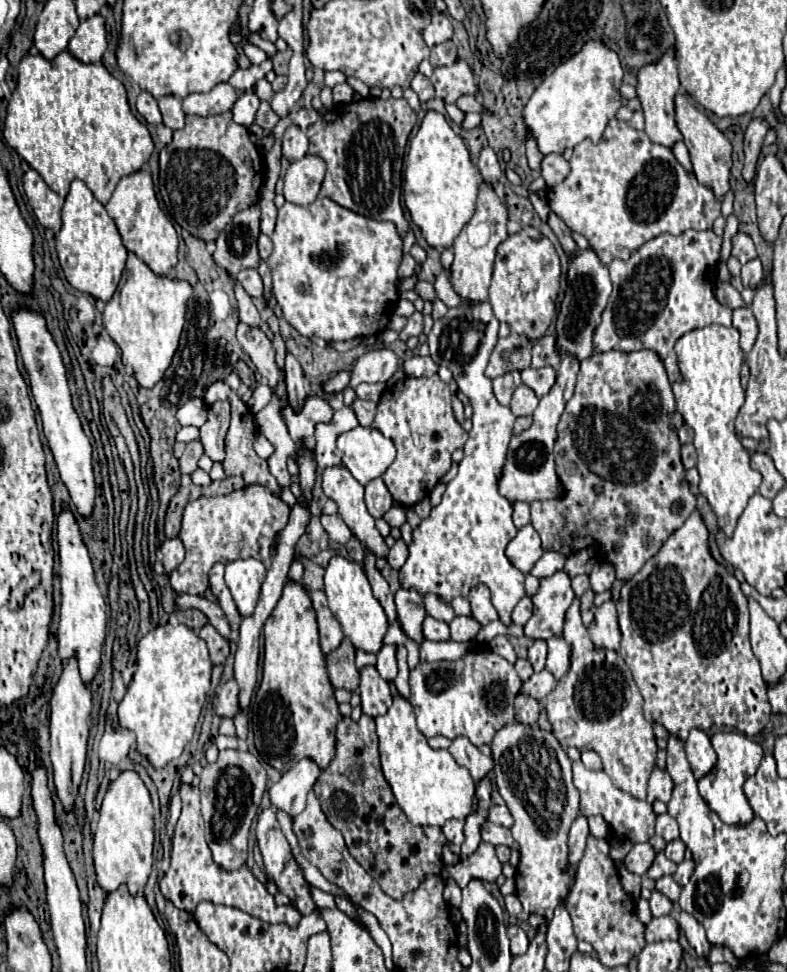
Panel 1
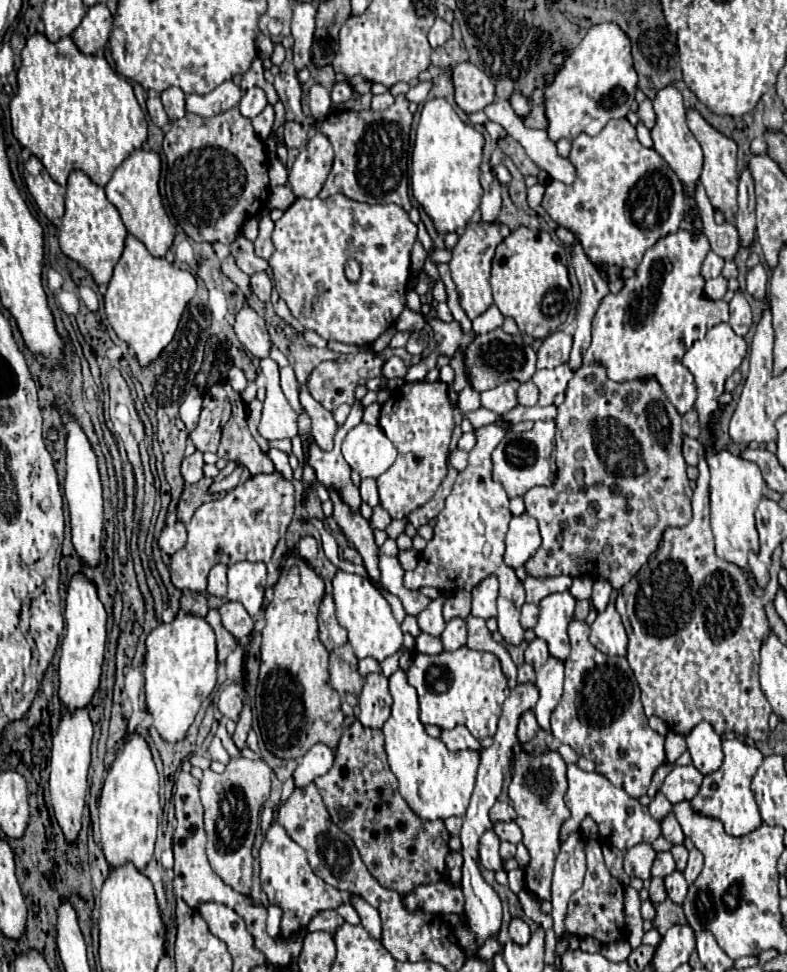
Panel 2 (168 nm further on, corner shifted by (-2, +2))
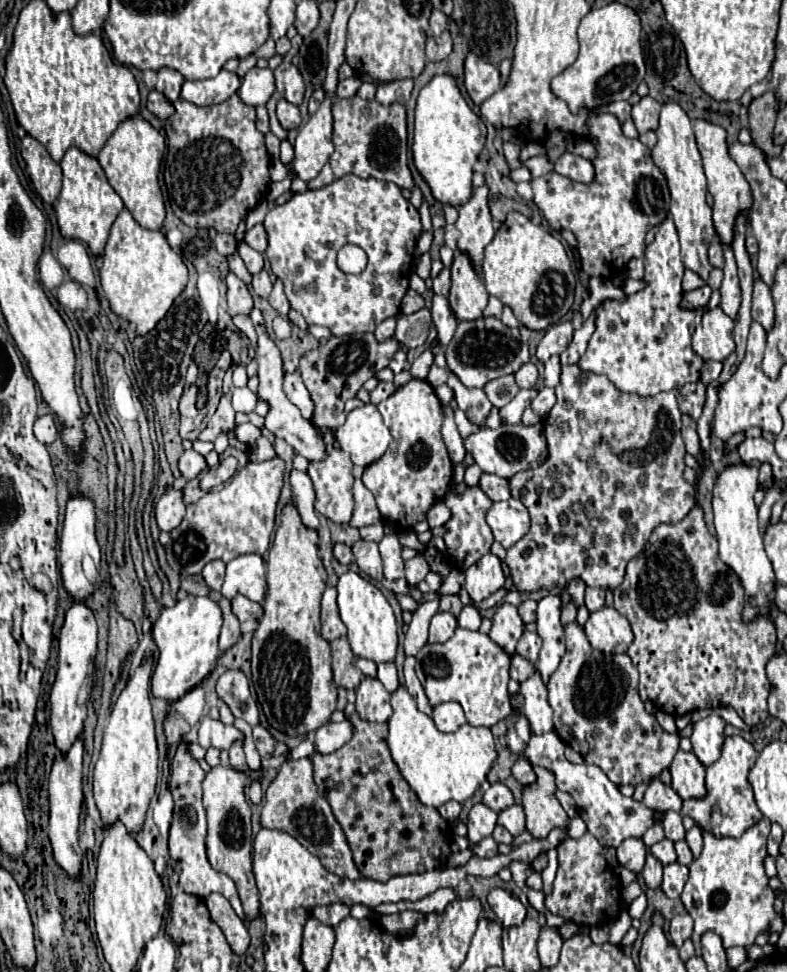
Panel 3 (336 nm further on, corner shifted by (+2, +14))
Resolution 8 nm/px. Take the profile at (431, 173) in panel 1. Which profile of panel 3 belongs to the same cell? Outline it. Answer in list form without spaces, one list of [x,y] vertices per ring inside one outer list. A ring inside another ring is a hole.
[[[438,75],[422,87],[416,103],[416,127],[412,157],[418,173],[442,205],[458,207],[472,195],[474,163],[484,147],[486,131],[482,119],[468,107],[450,75]]]

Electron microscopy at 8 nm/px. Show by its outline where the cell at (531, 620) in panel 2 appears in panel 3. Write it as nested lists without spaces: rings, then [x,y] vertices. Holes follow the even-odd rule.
[[[532,599],[522,601],[520,607],[518,607],[518,611],[520,611],[520,617],[522,617],[524,623],[534,621],[536,619],[536,601],[532,601]]]

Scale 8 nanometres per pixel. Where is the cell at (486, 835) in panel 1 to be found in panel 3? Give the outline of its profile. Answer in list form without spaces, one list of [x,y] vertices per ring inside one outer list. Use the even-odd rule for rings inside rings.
[[[512,805],[512,807],[498,813],[498,825],[506,827],[512,835],[518,835],[524,831],[524,819],[526,817],[524,817],[522,805]]]

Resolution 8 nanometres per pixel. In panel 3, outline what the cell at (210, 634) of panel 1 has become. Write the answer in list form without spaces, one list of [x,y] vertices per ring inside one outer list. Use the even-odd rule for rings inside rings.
[[[222,597],[218,601],[218,607],[222,609],[222,617],[224,617],[224,623],[222,623],[222,629],[220,629],[220,651],[226,651],[240,639],[242,631],[240,631],[238,619],[230,611],[230,601]]]

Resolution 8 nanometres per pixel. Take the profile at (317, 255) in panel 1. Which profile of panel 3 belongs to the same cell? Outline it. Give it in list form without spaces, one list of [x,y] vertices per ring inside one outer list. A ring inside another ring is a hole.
[[[344,175],[342,179],[336,179],[334,183],[322,187],[322,189],[308,189],[304,193],[296,193],[292,195],[290,201],[286,201],[284,205],[274,205],[270,207],[270,211],[266,213],[266,219],[264,219],[264,227],[266,227],[266,233],[268,233],[268,249],[266,249],[266,257],[270,259],[270,267],[272,267],[272,273],[284,283],[284,293],[292,305],[294,311],[302,313],[306,323],[308,325],[324,325],[328,327],[336,337],[340,335],[350,335],[350,333],[374,333],[374,329],[388,317],[398,317],[400,313],[400,299],[402,295],[406,293],[408,289],[408,277],[410,277],[410,269],[412,269],[412,251],[416,247],[416,241],[420,237],[420,215],[418,211],[412,207],[412,203],[408,199],[404,199],[402,191],[394,185],[394,183],[386,183],[386,181],[376,181],[376,179],[360,179],[356,175]],[[348,243],[354,243],[358,247],[362,247],[368,255],[368,265],[366,269],[360,273],[360,275],[346,275],[338,269],[336,265],[336,251],[342,247],[342,245],[348,245]]]

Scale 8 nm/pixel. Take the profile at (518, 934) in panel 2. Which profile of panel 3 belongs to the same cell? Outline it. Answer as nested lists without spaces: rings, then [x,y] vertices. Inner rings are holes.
[[[504,889],[490,891],[488,903],[490,903],[490,907],[496,913],[496,917],[502,921],[502,925],[506,929],[522,925],[524,919],[526,919],[526,907],[516,897],[512,897],[510,893],[506,893]]]

